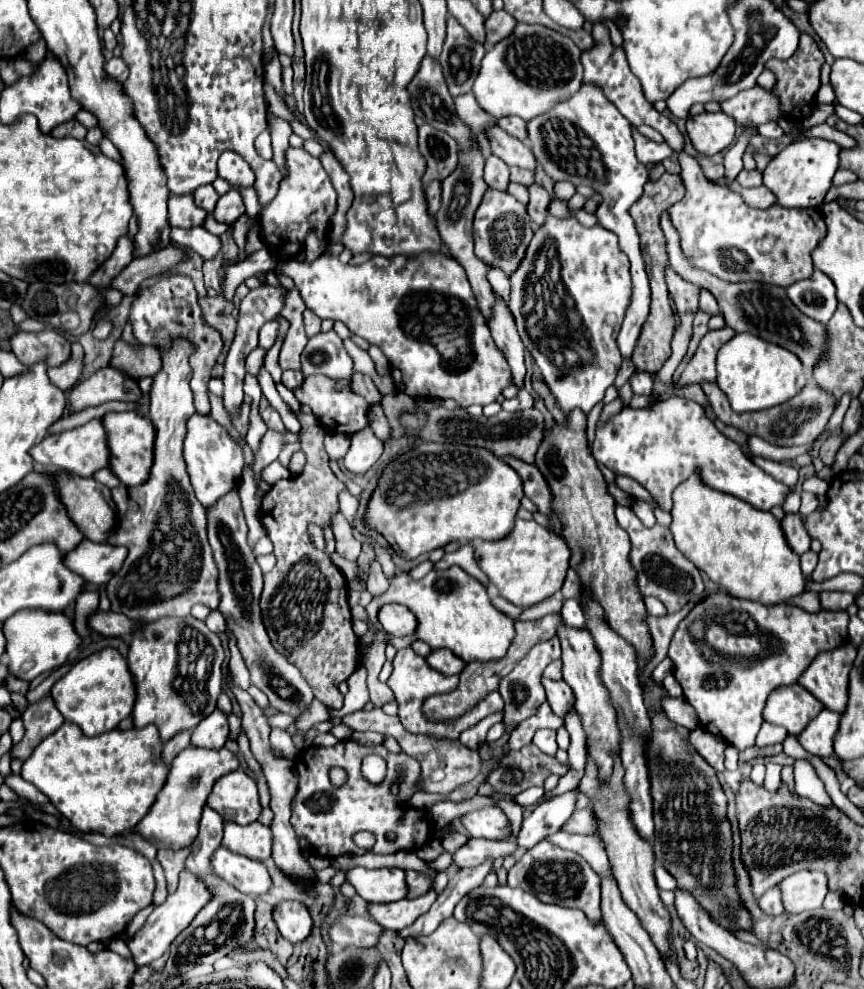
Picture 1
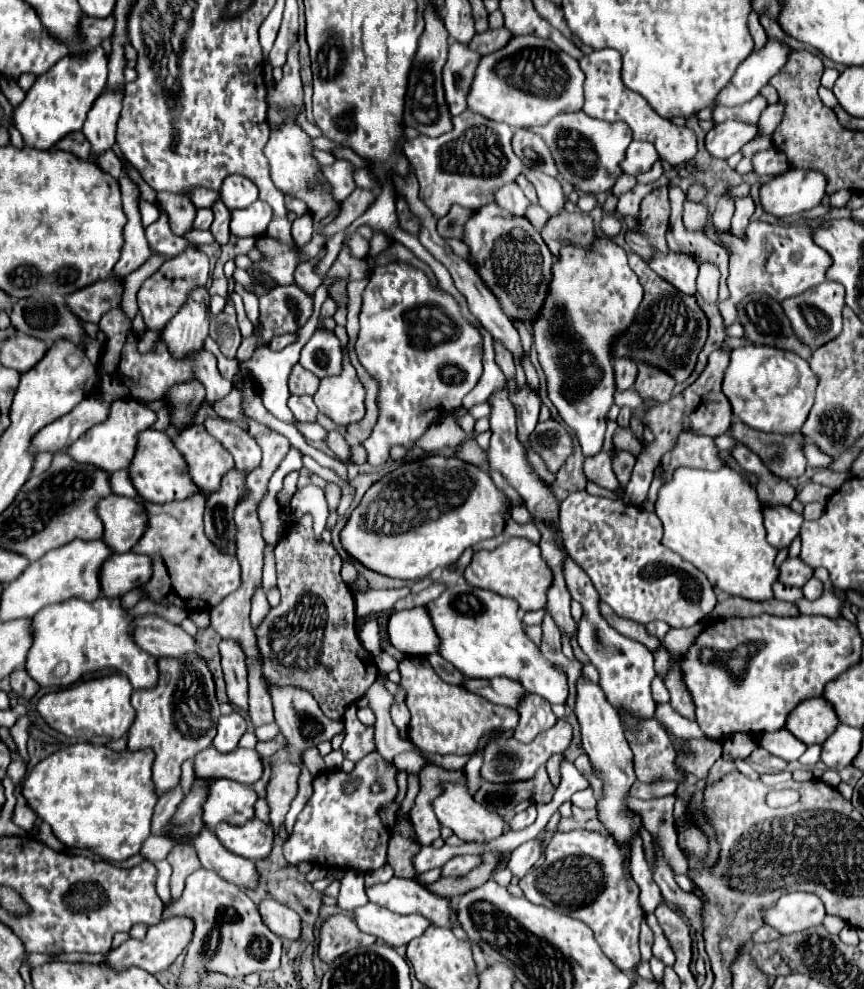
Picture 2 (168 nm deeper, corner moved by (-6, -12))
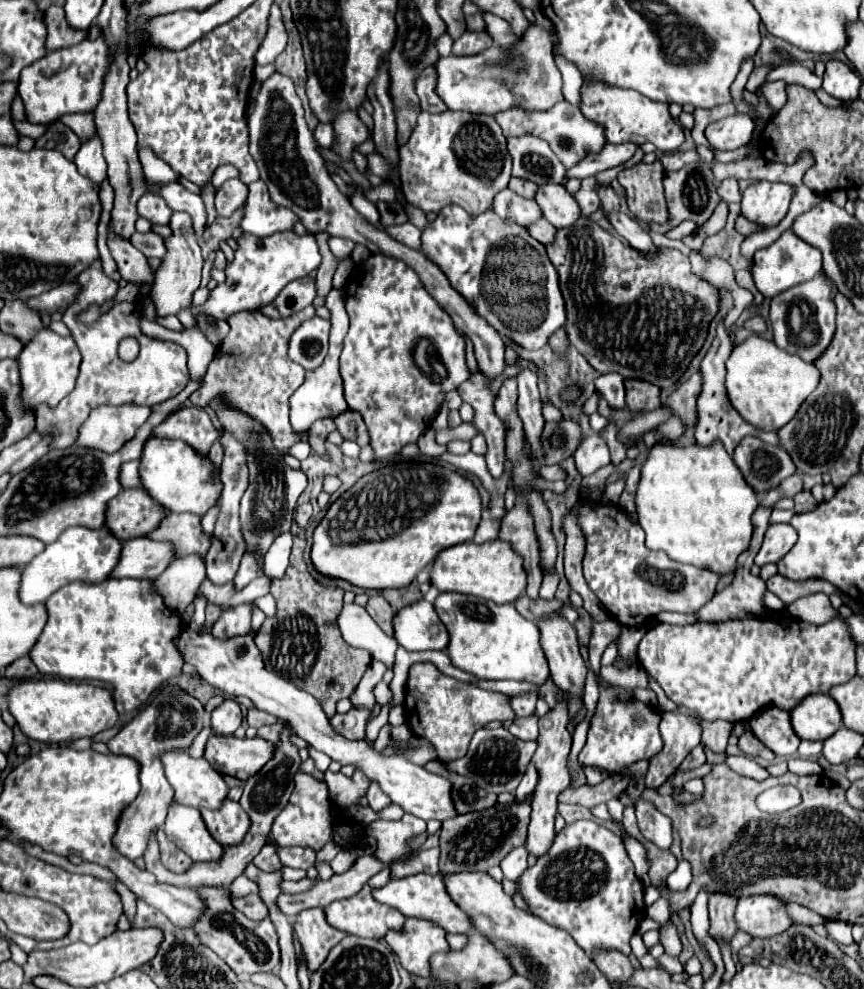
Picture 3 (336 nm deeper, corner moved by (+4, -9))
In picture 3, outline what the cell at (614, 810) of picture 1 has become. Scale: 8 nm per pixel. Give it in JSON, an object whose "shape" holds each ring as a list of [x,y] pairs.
{"shape":[[[541,617],[535,623],[541,631],[541,647],[545,651],[555,685],[565,693],[579,697],[585,685],[587,667],[579,653],[579,639],[575,627],[561,617]]]}

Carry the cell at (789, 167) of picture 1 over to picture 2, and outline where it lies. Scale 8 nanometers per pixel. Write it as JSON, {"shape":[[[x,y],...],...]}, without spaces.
{"shape":[[[791,168],[761,186],[761,204],[767,214],[783,218],[819,206],[825,198],[825,188],[827,178],[823,172]]]}

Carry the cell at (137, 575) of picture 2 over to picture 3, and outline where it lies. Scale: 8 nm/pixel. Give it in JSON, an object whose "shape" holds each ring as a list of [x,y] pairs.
{"shape":[[[149,537],[129,539],[123,543],[121,559],[113,569],[111,577],[157,579],[167,569],[173,557],[173,543],[153,541]]]}

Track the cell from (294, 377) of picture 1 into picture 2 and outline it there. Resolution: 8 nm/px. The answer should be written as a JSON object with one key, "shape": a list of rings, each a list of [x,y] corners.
{"shape":[[[291,396],[289,408],[297,420],[313,422],[317,416],[317,406],[313,402],[313,396]]]}

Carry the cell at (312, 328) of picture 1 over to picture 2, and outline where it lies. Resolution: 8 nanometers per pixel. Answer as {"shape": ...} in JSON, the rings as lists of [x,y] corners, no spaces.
{"shape":[[[327,298],[327,300],[323,302],[323,306],[321,306],[321,312],[319,312],[319,326],[317,326],[317,328],[323,328],[323,320],[325,320],[325,318],[333,318],[335,310],[337,310],[335,302],[333,302],[331,298]]]}

